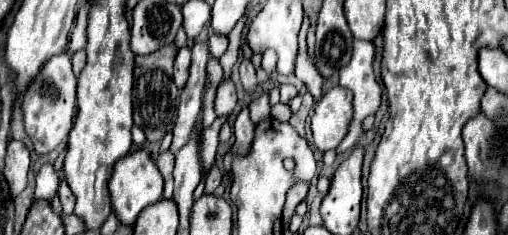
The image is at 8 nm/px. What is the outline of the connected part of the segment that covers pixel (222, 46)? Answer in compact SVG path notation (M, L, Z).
M210 34L210 38L208 38L208 50L210 50L210 54L220 56L222 52L226 52L226 46L228 46L228 38L218 36L218 34Z

